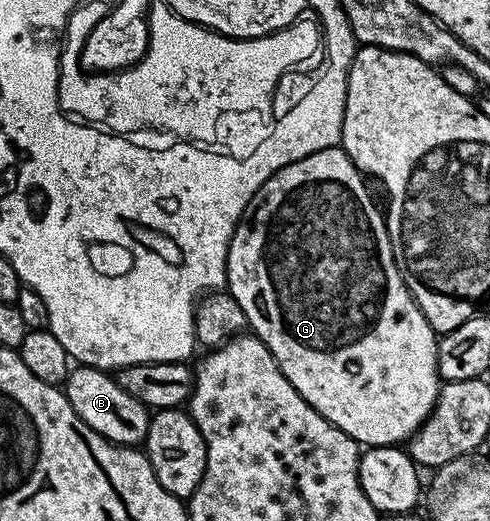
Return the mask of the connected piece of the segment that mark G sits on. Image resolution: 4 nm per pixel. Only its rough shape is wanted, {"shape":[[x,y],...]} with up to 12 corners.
{"shape":[[341,145],[252,196],[226,286],[320,416],[397,446],[439,335]]}

